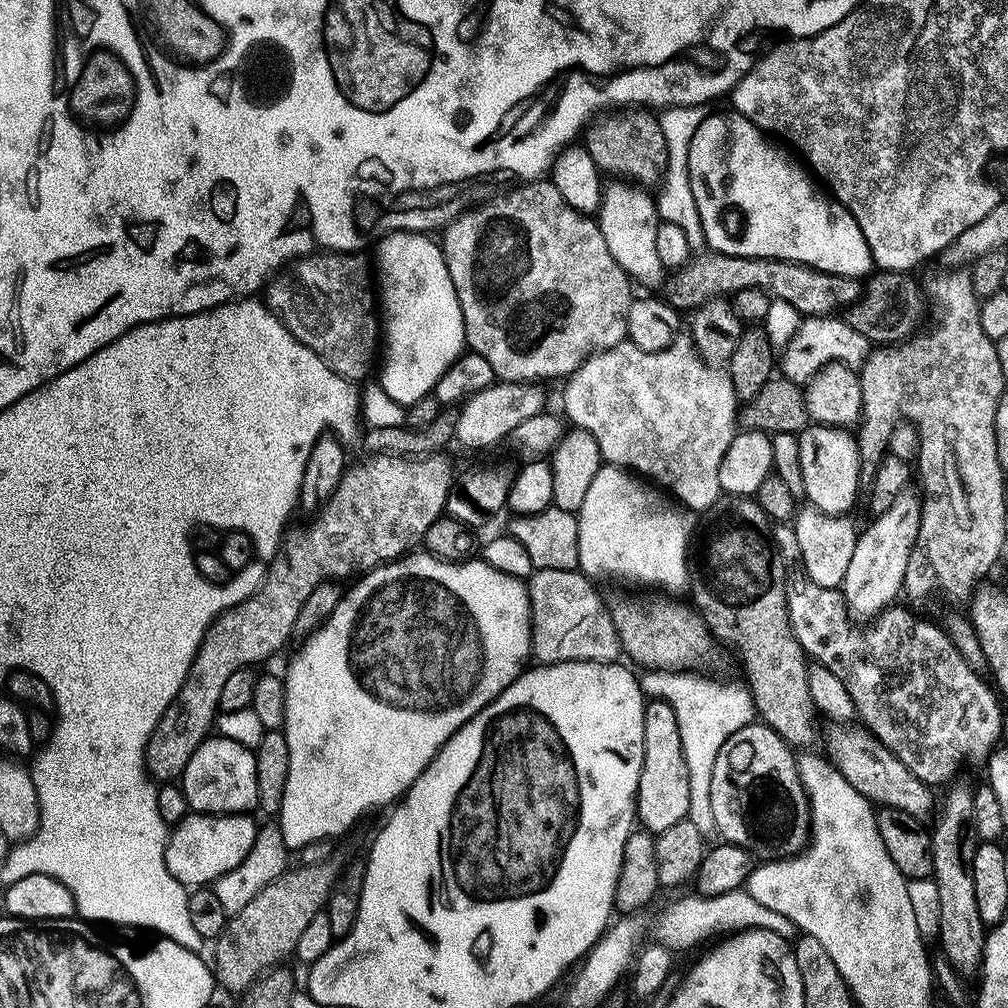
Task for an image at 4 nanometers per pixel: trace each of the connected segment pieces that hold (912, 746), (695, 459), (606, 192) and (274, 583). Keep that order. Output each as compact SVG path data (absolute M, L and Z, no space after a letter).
M777 523L772 529L772 542L775 548L780 551L780 555L786 558L787 563L789 565L794 564L796 567L794 568L792 565L792 567L788 568L786 606L790 614L790 626L802 646L804 655L811 658L815 663L826 666L826 670L832 671L836 677L842 678L842 682L846 686L846 690L856 707L856 715L859 723L871 732L878 742L882 742L882 746L890 749L922 783L929 786L937 786L936 784L944 783L944 785L947 785L949 782L955 781L957 779L956 771L963 766L964 760L969 760L972 764L980 764L980 766L987 765L988 757L996 751L998 745L1001 743L1004 716L1004 712L1000 708L1002 704L998 699L997 693L994 691L993 685L988 680L987 682L984 681L980 677L981 673L977 669L971 668L966 662L966 658L962 658L962 654L954 646L954 642L949 638L947 631L941 625L939 628L938 625L931 624L930 621L923 620L922 617L915 616L914 613L907 612L904 608L896 608L897 606L889 606L871 622L865 623L863 626L857 626L848 614L848 603L844 600L843 591L835 588L827 588L826 586L818 586L818 582L814 582L804 573L803 567L796 566L800 564L800 551L798 550L798 534L791 523Z
M688 334L677 335L676 339L668 348L663 348L657 352L647 352L630 342L615 344L612 348L603 348L600 352L595 352L588 359L582 361L572 371L572 375L567 377L564 388L564 412L563 415L577 428L590 430L598 442L598 450L601 457L607 463L615 464L617 468L627 468L649 481L655 482L661 489L667 490L685 509L696 514L707 513L709 508L716 505L722 493L718 482L718 470L722 466L722 458L730 446L730 442L735 438L738 431L738 399L735 394L731 378L723 367L706 364L701 358L692 343L692 337Z
M609 183L603 189L600 209L596 213L597 224L606 239L610 254L614 254L614 262L622 266L627 276L637 285L660 283L663 285L666 280L666 269L656 250L656 230L660 219L655 199L650 194L648 196L645 189L628 184Z
M444 454L417 457L369 455L364 458L368 460L361 464L353 468L352 465L345 467L334 494L330 494L328 501L309 519L312 521L305 528L289 527L285 531L282 546L267 565L268 573L260 589L257 587L250 598L228 608L212 621L176 699L166 706L158 726L150 734L148 745L144 747L144 767L153 781L172 782L183 777L186 762L190 762L194 750L198 750L198 746L202 746L202 742L213 731L226 678L230 678L234 670L257 666L263 660L270 659L275 652L283 650L284 643L293 639L292 631L294 622L298 622L298 610L302 610L302 602L310 598L314 586L327 580L344 582L347 576L359 577L381 564L389 564L392 560L409 555L423 541L426 530L430 530L430 526L434 526L434 522L445 515L448 493L454 487L454 471L446 457Z

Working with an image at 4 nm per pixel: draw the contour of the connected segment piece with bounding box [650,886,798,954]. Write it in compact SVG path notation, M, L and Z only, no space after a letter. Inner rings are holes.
M747 887L729 890L724 894L717 894L713 897L706 897L699 894L682 896L673 904L668 905L653 924L650 924L650 932L654 935L655 943L666 945L673 954L680 954L687 948L694 948L710 936L720 934L735 934L749 930L761 932L773 932L785 938L792 938L797 935L798 929L786 914L778 914L762 902L748 893Z

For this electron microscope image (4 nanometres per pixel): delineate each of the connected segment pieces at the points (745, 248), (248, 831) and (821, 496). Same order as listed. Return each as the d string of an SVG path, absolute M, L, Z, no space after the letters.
M728 110L725 116L705 115L698 130L694 130L688 155L690 190L694 190L694 202L698 202L707 247L731 256L789 260L839 276L867 277L873 271L874 261L870 246L850 210L823 191L820 193L816 189L817 181L809 175L805 165L800 162L795 164L779 148L779 143L771 144L768 139L757 124L735 110Z
M189 811L188 816L168 833L164 847L166 870L170 870L176 881L188 890L215 885L222 874L230 874L230 870L234 870L234 866L238 866L242 858L250 854L258 831L258 824L252 818L248 814L218 816L211 812Z
M812 424L799 433L798 451L801 455L802 481L805 483L805 497L811 507L822 510L831 516L851 513L856 491L861 491L859 480L859 452L856 449L857 437L843 428L831 428L828 424Z

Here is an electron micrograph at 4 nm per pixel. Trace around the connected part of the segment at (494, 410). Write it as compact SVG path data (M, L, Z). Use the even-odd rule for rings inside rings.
M497 382L486 390L474 394L470 399L459 405L456 412L455 443L465 444L468 448L492 448L499 440L507 441L512 431L526 418L534 418L534 414L545 411L544 392L539 383L510 384Z

